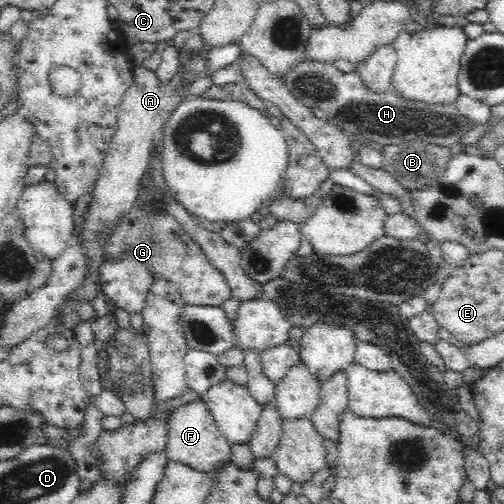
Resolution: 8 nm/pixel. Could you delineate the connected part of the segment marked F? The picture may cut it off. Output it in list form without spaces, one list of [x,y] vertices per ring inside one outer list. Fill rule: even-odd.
[[[200,399],[175,408],[165,419],[164,430],[166,431],[165,448],[168,449],[170,461],[186,463],[194,467],[194,470],[207,472],[219,463],[229,460],[232,445],[217,428],[207,404]]]

